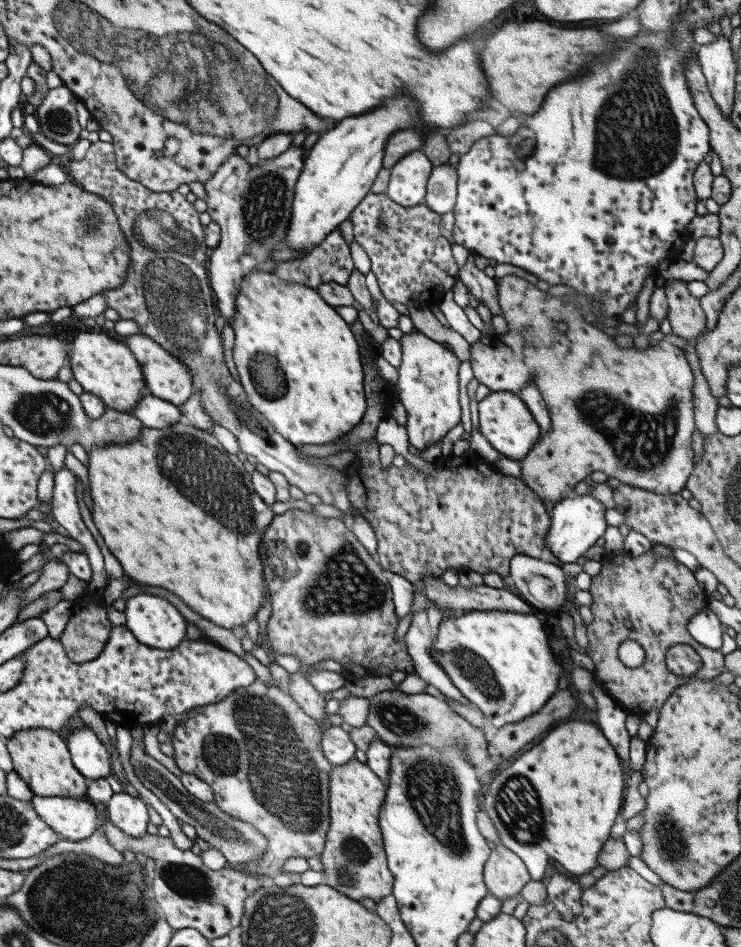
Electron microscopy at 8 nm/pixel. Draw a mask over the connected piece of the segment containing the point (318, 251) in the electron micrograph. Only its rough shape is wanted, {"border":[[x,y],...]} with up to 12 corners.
{"border":[[339,226],[307,256],[273,264],[285,284],[347,286],[349,244]]}

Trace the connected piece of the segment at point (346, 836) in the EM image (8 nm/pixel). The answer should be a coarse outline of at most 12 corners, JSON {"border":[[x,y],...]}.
{"border":[[353,758],[329,778],[325,884],[393,892],[379,826],[387,788]]}

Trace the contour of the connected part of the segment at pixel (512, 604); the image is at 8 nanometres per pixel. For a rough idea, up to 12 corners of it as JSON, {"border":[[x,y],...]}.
{"border":[[441,576],[421,582],[437,608],[511,612],[537,608],[509,590],[449,588]]}

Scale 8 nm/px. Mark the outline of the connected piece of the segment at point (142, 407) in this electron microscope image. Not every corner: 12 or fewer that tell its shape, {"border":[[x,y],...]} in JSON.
{"border":[[151,394],[133,416],[145,428],[165,430],[183,422],[179,406]]}

